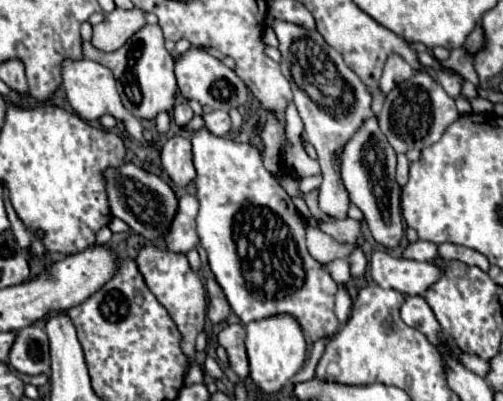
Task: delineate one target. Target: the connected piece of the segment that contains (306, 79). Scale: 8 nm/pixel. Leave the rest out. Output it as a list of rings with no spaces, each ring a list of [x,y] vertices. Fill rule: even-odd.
[[[267,18],[267,24],[273,26],[279,38],[281,50],[281,72],[289,80],[293,90],[293,104],[299,110],[299,116],[305,124],[305,136],[315,146],[323,182],[319,186],[319,208],[331,218],[347,218],[349,196],[341,182],[339,168],[335,162],[335,152],[351,134],[371,116],[371,92],[361,84],[361,78],[343,62],[343,56],[331,48],[317,30],[305,30],[301,26]]]

